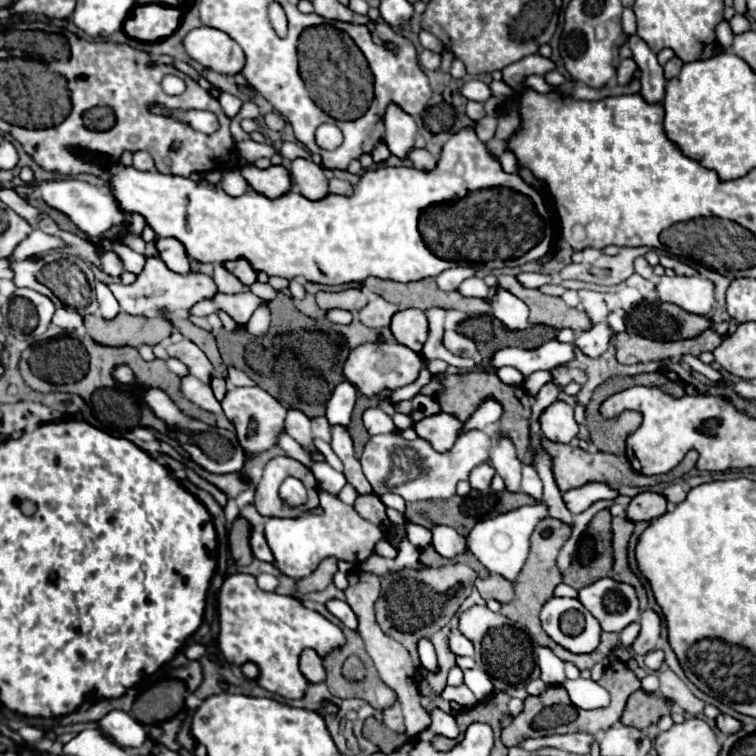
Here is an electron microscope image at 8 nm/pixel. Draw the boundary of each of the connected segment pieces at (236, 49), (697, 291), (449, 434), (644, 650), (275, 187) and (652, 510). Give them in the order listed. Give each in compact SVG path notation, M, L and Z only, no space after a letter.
M200 26L184 36L184 48L188 56L202 66L220 74L238 74L244 66L242 48L224 32Z
M662 276L656 290L662 302L676 304L692 314L704 316L714 304L714 286L700 276Z
M438 412L438 414L428 416L428 418L420 420L418 424L414 424L416 434L420 438L428 440L434 446L434 450L438 450L438 452L450 450L454 446L456 438L460 436L462 428L464 428L464 422L448 412Z
M644 610L640 616L640 626L642 630L636 642L632 644L632 652L644 656L656 648L656 642L660 636L660 616L654 610Z
M244 166L242 174L246 182L266 198L278 198L290 190L290 172L284 166L270 166L266 170L258 170L254 166Z
M642 492L636 498L632 498L626 516L632 522L642 522L642 520L654 520L662 514L666 514L666 504L668 500L664 498L664 494L658 492Z

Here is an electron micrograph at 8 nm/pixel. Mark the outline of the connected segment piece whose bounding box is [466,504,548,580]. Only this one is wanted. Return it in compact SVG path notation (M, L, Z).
M544 504L536 506L522 506L518 510L512 510L508 514L500 514L494 518L486 518L478 522L472 532L468 534L468 550L490 570L496 574L502 574L508 580L514 580L518 572L522 570L526 556L528 556L528 544L530 544L530 534L538 520L548 516L548 510Z

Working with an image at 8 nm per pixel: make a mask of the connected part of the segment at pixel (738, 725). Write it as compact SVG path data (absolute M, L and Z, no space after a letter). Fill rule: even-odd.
M720 714L720 716L716 718L716 726L718 726L724 734L736 734L738 730L742 730L742 722L736 720L736 718L732 718L732 716L728 716L728 714Z

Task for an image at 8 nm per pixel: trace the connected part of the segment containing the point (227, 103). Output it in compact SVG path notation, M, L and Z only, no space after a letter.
M220 94L218 100L220 100L220 106L222 106L222 110L224 110L224 114L228 118L234 118L240 112L240 108L242 108L242 100L232 96L232 94Z

